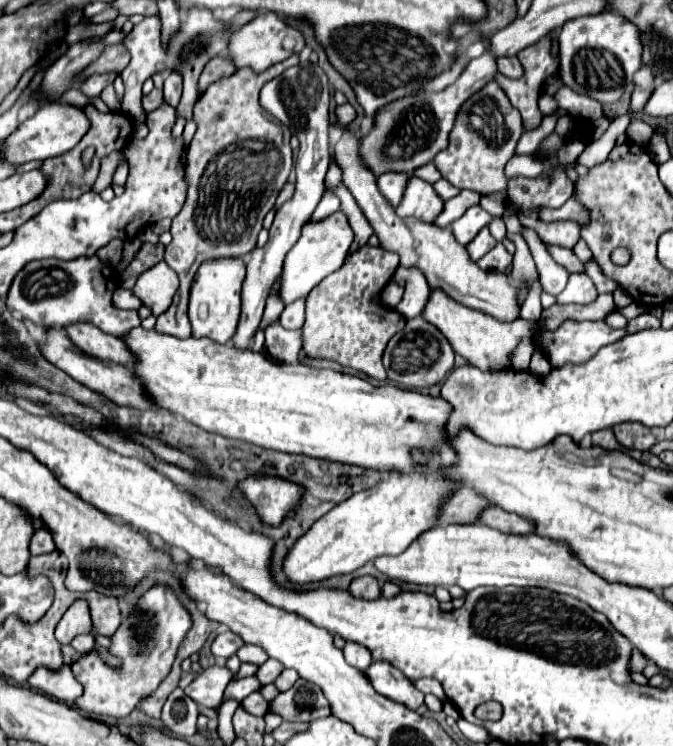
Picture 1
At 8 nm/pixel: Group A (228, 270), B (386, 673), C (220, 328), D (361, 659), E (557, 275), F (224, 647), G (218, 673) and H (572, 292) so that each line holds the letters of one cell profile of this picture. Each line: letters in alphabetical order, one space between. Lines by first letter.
A C
B
D
E
F
G
H

